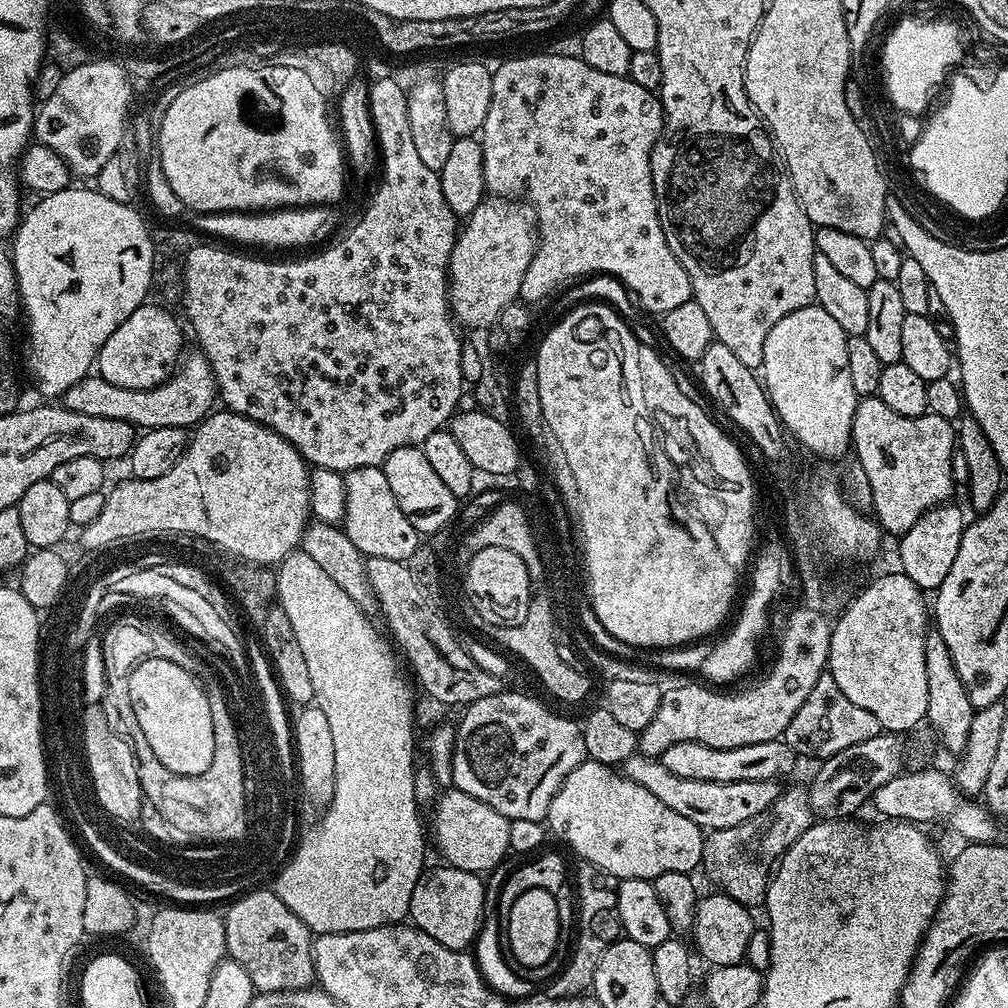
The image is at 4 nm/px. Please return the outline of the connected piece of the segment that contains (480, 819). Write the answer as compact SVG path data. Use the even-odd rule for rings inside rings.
M455 786L449 787L445 792L448 793L445 796L443 793L431 809L433 812L430 840L431 843L432 840L436 843L436 848L440 851L440 860L445 865L452 865L458 870L477 874L487 874L505 863L504 855L509 855L510 852L508 819L498 814L498 810L486 806L486 802L478 802L478 798L458 790Z

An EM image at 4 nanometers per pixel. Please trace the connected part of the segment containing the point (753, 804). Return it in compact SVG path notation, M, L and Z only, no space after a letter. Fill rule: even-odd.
M635 755L622 766L625 777L650 790L658 802L663 802L674 810L674 814L682 814L682 818L690 818L708 832L726 830L730 826L739 826L741 822L750 822L757 814L762 814L782 794L782 788L776 780L751 780L750 782L706 782L682 778L674 774L659 759ZM779 785L779 786L778 786Z

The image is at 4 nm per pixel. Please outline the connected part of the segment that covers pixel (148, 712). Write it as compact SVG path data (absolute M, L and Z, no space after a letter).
M162 658L141 660L130 674L130 703L134 706L134 715L138 717L138 726L142 726L142 734L146 734L146 742L150 742L150 750L158 754L158 762L162 762L162 766L174 770L174 774L187 776L202 774L206 766L210 766L214 758L214 722L210 722L210 702L204 687L182 670L182 666Z

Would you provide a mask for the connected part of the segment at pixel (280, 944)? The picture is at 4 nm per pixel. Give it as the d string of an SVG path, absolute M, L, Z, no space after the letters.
M253 889L230 905L224 914L227 955L247 970L253 987L259 993L296 991L309 987L315 981L311 929L273 889Z

